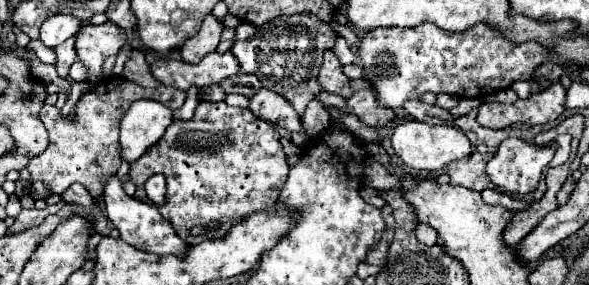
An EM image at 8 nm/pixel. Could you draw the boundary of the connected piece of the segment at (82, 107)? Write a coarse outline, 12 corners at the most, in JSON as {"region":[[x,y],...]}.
{"region":[[106,77],[74,119],[44,105],[58,133],[28,163],[30,183],[94,197],[120,165],[120,119],[136,99],[180,109],[186,91]]}

